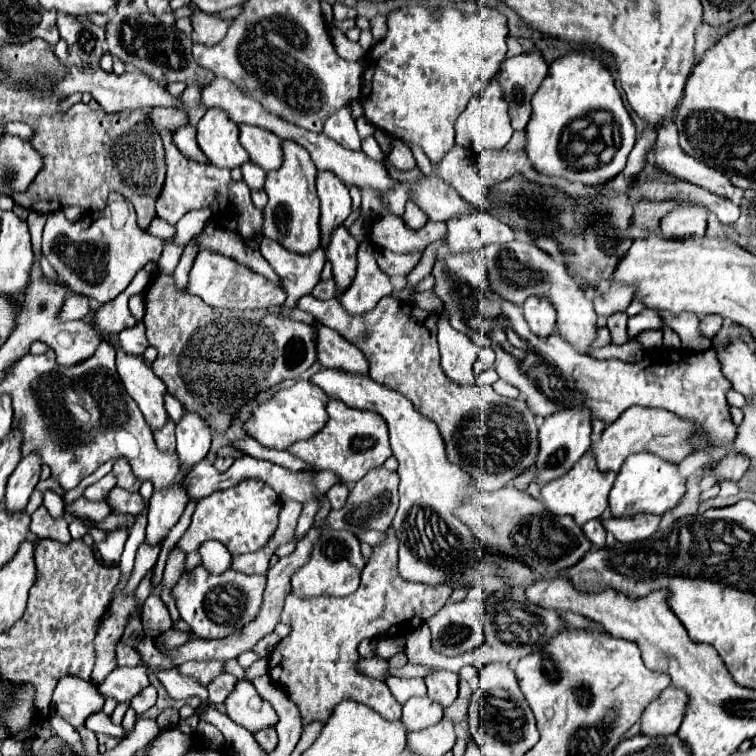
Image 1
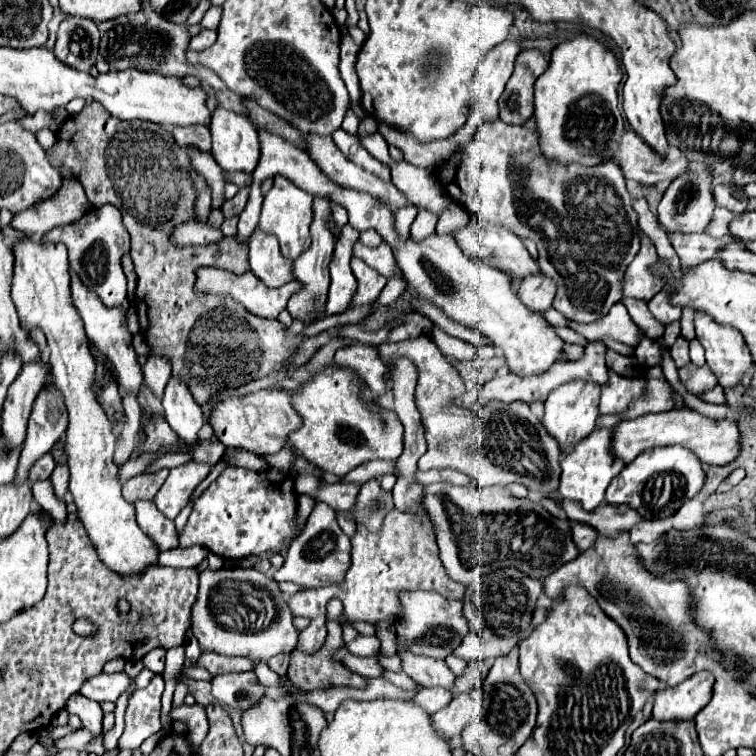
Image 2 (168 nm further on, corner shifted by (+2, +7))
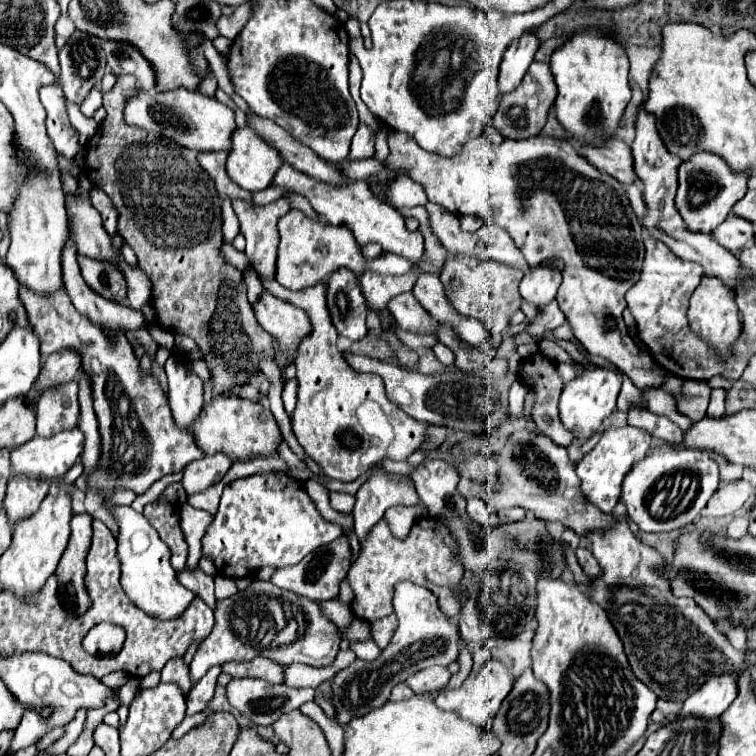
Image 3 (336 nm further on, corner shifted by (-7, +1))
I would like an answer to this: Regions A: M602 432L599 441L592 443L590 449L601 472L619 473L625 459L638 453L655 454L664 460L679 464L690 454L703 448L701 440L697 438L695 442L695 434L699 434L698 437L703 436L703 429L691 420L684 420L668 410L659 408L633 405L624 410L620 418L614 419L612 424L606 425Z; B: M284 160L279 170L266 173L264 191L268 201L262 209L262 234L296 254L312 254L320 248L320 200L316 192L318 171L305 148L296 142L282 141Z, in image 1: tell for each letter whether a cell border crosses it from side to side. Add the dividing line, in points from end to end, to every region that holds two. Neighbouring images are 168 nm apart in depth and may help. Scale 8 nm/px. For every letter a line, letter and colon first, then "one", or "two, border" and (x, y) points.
A: one
B: one

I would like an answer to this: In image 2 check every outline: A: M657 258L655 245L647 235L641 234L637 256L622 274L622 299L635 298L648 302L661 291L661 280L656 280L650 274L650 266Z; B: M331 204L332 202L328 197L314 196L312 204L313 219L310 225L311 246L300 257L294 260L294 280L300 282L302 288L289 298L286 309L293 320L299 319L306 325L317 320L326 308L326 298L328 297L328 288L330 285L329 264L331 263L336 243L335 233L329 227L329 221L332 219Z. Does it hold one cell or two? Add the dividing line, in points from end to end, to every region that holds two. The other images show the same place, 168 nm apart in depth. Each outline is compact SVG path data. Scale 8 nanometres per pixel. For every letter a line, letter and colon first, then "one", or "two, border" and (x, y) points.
A: one
B: one

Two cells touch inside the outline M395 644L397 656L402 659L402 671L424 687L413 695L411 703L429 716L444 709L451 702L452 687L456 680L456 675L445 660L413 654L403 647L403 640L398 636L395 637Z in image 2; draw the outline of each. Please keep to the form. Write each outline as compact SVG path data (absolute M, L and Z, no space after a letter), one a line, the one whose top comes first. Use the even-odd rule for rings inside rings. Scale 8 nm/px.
M395 637L397 656L402 659L402 671L412 677L424 688L442 687L452 690L456 675L448 667L443 659L435 659L426 656L417 656L403 647L403 640Z
M430 687L419 689L410 701L430 716L432 713L444 709L451 702L451 699L452 690L442 687Z

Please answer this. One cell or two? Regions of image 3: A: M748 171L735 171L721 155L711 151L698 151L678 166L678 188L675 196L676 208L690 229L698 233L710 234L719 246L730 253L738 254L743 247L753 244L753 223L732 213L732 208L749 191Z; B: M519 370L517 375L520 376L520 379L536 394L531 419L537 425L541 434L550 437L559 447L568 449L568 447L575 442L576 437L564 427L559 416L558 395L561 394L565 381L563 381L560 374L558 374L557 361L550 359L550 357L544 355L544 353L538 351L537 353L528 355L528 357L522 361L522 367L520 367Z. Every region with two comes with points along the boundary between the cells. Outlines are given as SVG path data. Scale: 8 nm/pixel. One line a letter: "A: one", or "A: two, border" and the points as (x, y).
A: two, border (731, 213), (720, 224), (709, 233)
B: one

